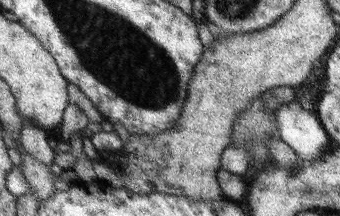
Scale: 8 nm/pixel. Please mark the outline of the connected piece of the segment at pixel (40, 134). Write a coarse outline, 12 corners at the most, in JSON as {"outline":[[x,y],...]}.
{"outline":[[24,119],[19,138],[36,161],[54,164],[48,131]]}

